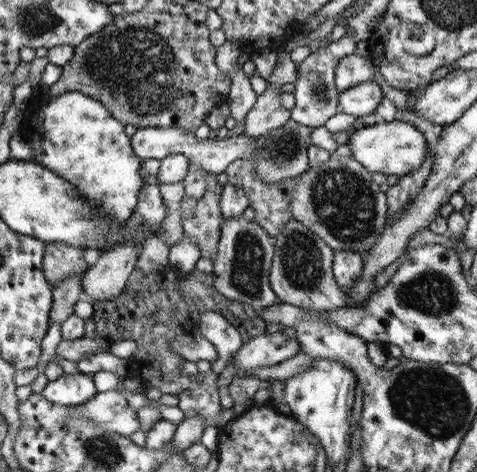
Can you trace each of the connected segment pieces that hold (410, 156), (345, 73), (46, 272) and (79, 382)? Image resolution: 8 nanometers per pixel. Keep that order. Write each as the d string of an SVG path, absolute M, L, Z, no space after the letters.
M402 120L391 122L377 121L372 125L355 126L349 133L347 146L352 152L353 158L363 166L366 172L381 173L386 176L393 175L397 178L417 171L422 163L427 160L427 143L423 134L413 125Z
M351 53L338 60L334 68L334 85L338 93L366 80L373 81L373 64L369 57Z
M49 242L44 245L42 273L52 287L73 274L84 272L81 250L62 242Z
M93 373L63 374L60 378L48 381L41 390L43 398L51 403L77 406L91 400L97 390L93 385Z

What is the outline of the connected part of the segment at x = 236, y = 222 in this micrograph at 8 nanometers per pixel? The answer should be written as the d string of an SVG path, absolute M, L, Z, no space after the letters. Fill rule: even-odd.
M239 215L223 219L220 225L217 252L212 261L212 285L225 298L249 304L251 308L264 309L275 304L276 294L268 283L272 266L274 240L254 220L247 221Z

